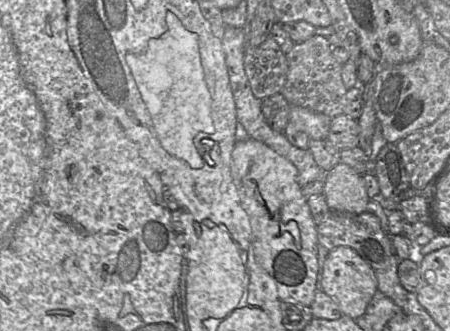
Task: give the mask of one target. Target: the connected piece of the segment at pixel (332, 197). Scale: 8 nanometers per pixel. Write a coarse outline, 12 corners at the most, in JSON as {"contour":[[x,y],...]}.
{"contour":[[343,163],[325,173],[331,212],[365,213],[363,175]]}

